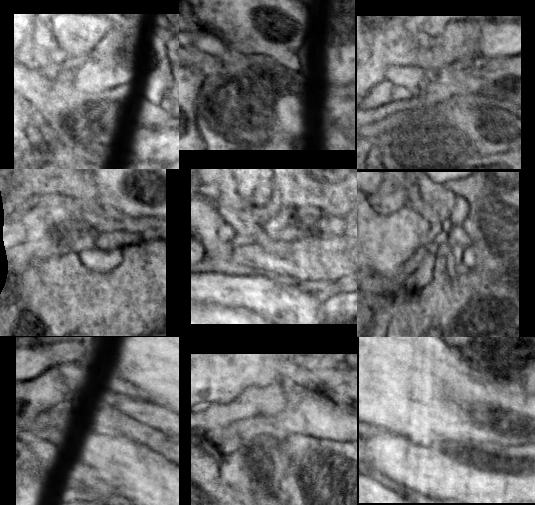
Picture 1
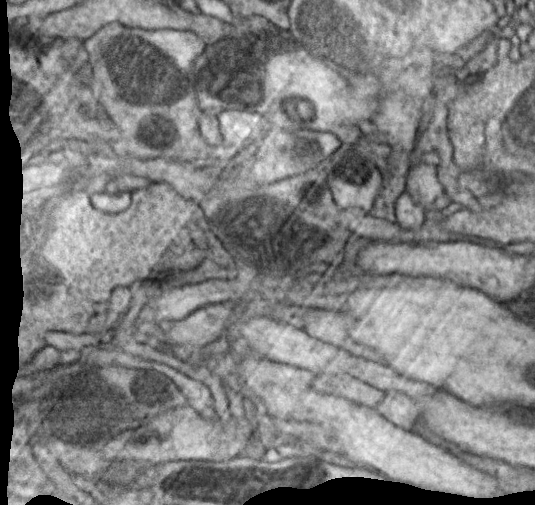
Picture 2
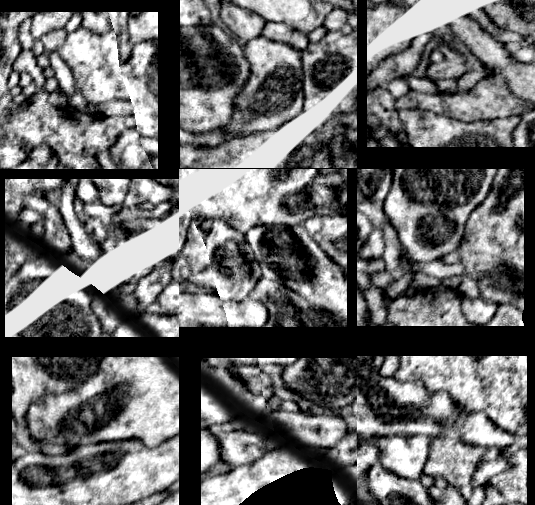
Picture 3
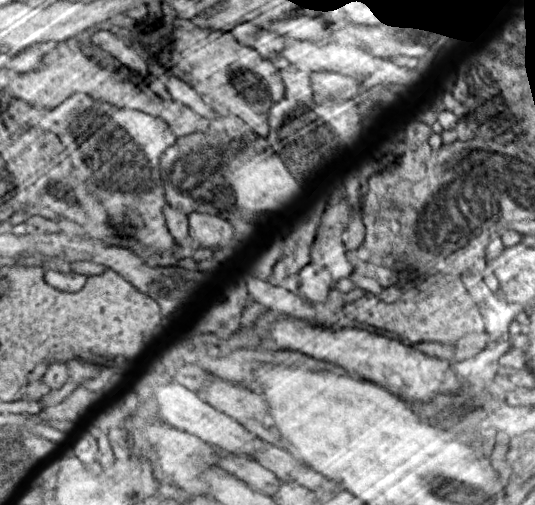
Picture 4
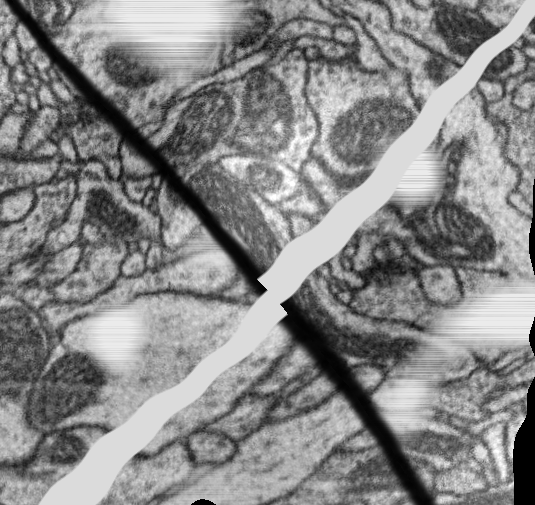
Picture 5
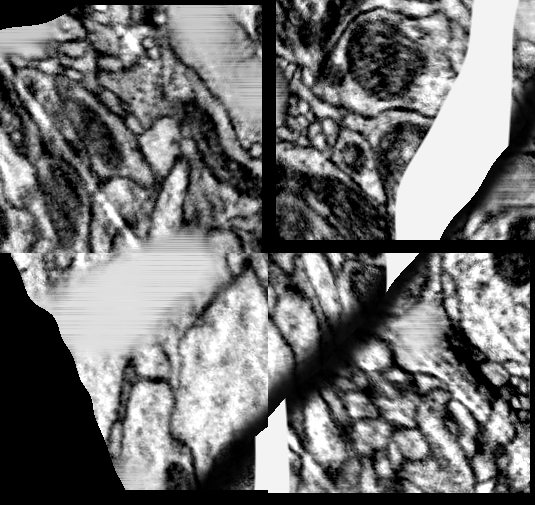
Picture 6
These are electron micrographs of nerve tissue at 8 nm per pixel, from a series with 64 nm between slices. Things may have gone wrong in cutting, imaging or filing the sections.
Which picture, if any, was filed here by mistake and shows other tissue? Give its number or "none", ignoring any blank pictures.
none

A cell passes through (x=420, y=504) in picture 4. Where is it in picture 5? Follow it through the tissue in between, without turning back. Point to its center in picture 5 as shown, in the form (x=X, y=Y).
(x=136, y=369)

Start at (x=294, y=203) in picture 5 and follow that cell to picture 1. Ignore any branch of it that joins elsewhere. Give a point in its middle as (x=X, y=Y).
(x=44, y=38)

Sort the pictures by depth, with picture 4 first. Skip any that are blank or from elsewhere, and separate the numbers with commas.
4, 2, 1, 3, 6, 5

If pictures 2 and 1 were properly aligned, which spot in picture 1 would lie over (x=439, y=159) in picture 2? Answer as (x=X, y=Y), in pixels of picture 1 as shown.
(x=220, y=191)

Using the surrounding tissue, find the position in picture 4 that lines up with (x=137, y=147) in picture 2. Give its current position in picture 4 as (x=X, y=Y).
(x=102, y=235)

